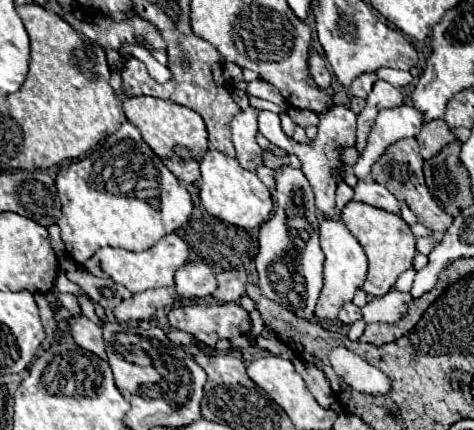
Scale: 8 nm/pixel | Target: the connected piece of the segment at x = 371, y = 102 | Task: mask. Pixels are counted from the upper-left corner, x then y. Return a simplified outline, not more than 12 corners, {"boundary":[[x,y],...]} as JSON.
{"boundary":[[377,81],[367,97],[373,111],[403,105],[403,93],[387,81]]}

